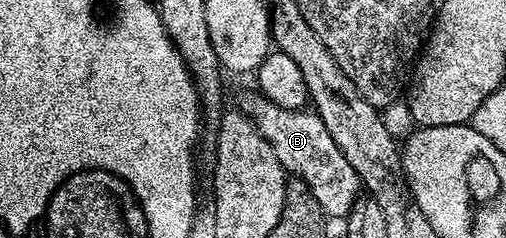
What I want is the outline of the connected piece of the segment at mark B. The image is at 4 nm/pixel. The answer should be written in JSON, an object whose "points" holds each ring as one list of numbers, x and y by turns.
{"points":[[260,91,245,92,241,96,240,111,252,118,263,138,271,142,271,150,275,150,275,158,285,168,290,177,307,182,311,194,315,194,315,202,319,202,326,217,344,218,353,209,353,203,359,199,362,191,359,174,355,174,355,166,343,158,343,150,335,146,335,138,327,131,327,126,313,110,292,112,283,106,275,106]]}

